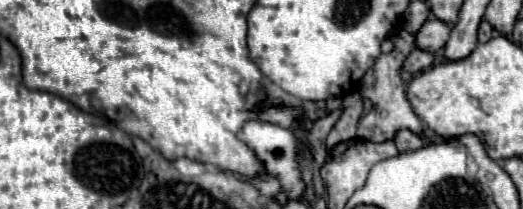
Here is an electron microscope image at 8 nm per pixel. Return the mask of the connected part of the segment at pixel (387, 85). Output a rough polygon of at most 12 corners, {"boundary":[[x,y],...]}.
{"boundary":[[402,25],[394,49],[364,73],[358,93],[374,103],[358,137],[382,143],[398,129],[424,133],[406,99],[402,61],[416,47]]}

